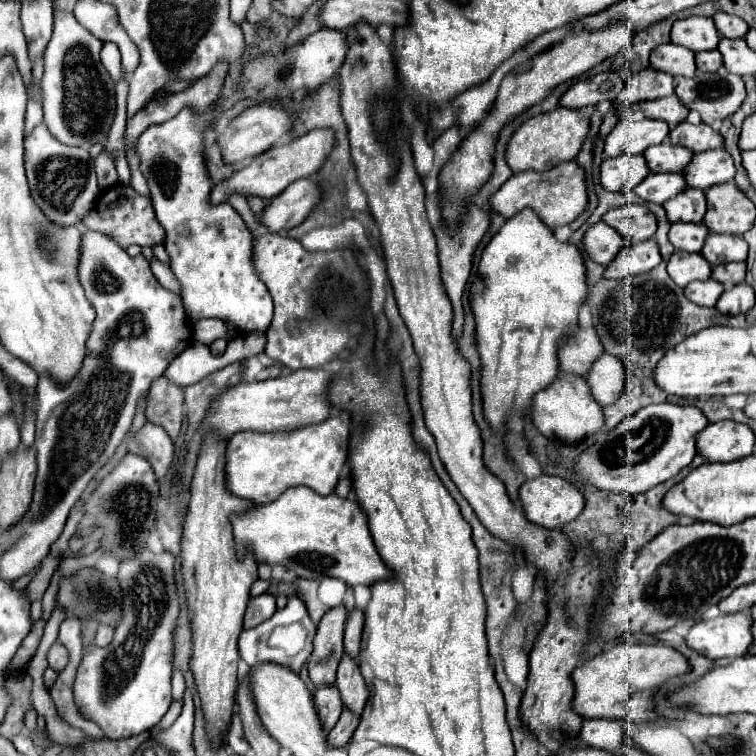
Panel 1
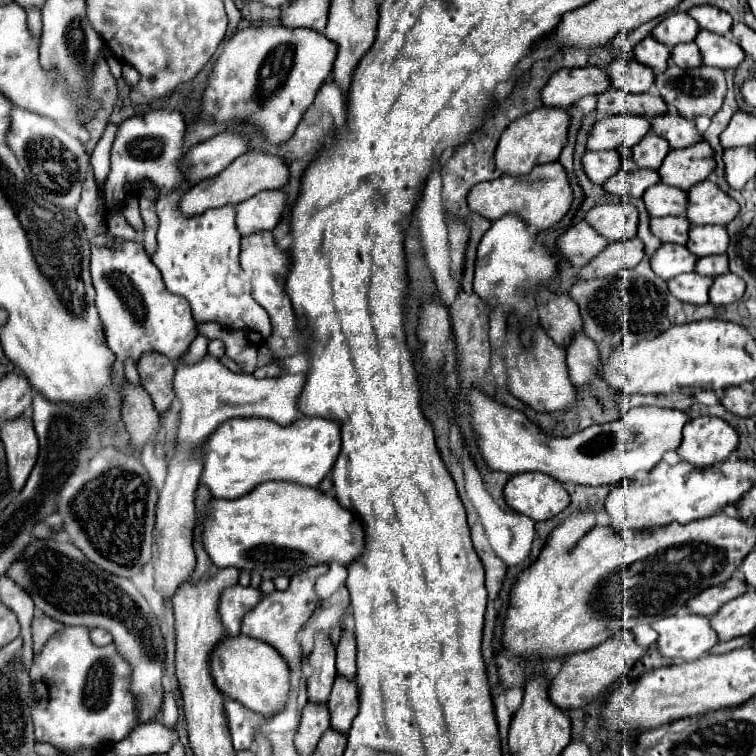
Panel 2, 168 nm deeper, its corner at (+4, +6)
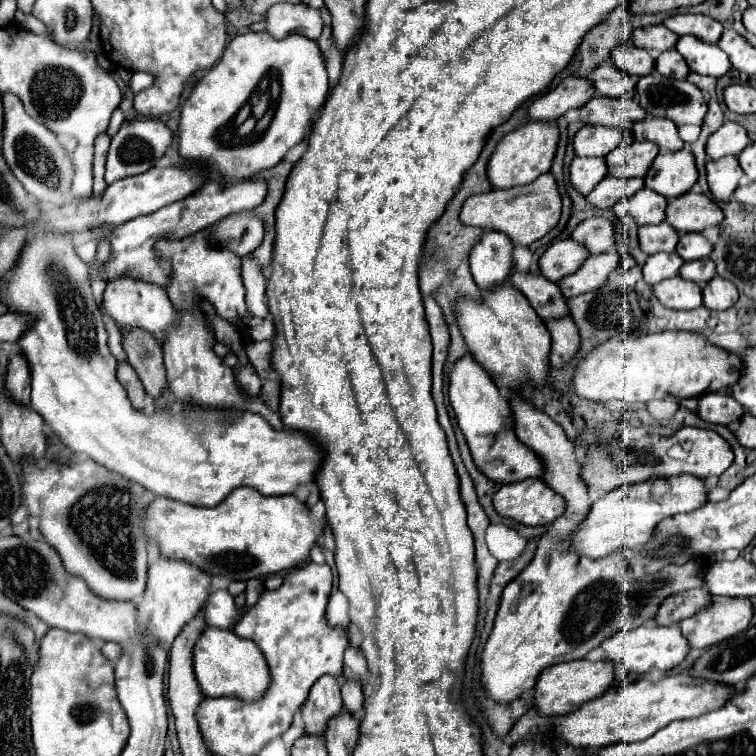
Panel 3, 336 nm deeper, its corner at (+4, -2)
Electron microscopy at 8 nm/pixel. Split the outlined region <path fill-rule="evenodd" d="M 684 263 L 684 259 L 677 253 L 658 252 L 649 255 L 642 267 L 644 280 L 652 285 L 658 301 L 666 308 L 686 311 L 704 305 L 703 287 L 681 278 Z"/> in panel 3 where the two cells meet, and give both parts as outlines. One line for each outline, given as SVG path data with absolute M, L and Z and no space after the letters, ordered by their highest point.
M658 252L649 255L642 267L642 274L647 284L656 285L662 280L681 276L681 268L685 261L677 253Z
M676 276L652 285L658 301L673 310L694 310L704 305L702 290L696 282Z

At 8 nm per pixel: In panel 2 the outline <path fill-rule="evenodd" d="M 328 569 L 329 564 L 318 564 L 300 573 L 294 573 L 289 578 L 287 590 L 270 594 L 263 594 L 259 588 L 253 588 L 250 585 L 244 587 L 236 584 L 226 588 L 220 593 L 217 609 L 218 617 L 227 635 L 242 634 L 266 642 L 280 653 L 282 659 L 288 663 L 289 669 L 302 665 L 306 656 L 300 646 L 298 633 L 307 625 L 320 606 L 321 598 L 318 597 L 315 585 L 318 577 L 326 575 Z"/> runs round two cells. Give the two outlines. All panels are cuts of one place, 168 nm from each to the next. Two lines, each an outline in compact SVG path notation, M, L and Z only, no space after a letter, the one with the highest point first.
M318 564L304 569L289 578L287 590L263 594L258 604L242 618L240 634L273 646L280 653L282 659L288 663L289 669L295 669L298 665L302 665L306 656L300 646L298 633L307 625L309 619L315 615L315 610L320 606L321 598L318 597L315 585L318 577L326 575L328 569L329 564Z
M241 584L230 586L220 593L218 601L218 617L227 635L239 636L242 618L250 612L263 593L259 588Z

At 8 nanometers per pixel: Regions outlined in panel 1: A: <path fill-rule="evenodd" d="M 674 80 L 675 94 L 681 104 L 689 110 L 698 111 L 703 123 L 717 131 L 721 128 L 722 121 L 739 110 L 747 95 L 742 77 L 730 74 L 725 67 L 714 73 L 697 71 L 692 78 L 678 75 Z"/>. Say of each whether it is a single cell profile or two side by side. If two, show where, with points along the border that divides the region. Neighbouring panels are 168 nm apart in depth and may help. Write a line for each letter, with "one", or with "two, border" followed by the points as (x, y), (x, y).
A: one

